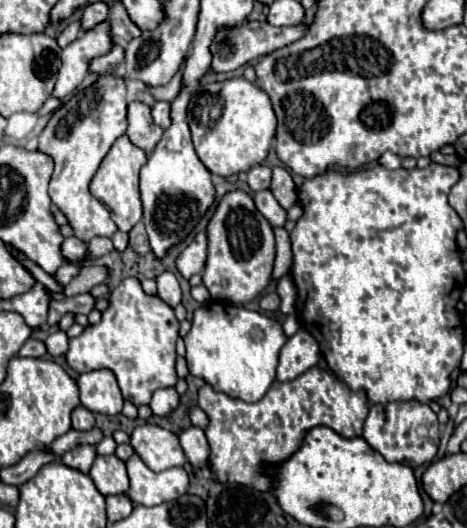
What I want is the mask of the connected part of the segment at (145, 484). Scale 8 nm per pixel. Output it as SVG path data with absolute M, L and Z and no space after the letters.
M137 453L127 459L127 475L131 481L131 487L127 491L129 499L137 505L147 507L173 501L187 493L189 487L189 477L183 467L171 467L155 473L143 463Z

